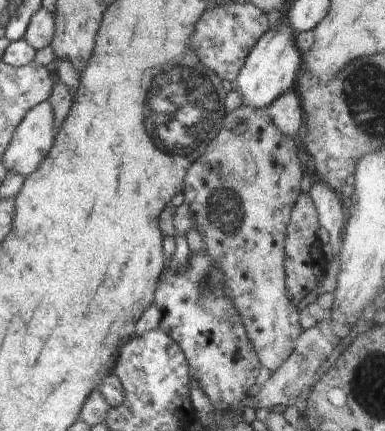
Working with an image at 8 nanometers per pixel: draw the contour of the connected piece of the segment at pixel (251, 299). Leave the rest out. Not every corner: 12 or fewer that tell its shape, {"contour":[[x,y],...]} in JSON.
{"contour":[[227,113],[182,202],[260,365],[294,352],[297,137]]}

